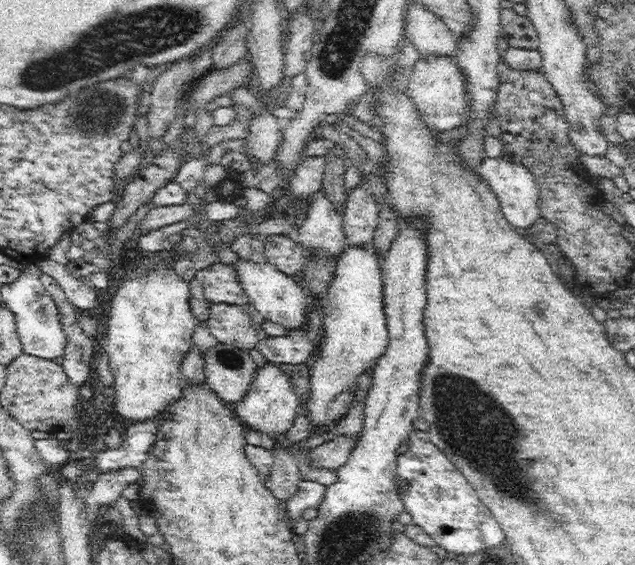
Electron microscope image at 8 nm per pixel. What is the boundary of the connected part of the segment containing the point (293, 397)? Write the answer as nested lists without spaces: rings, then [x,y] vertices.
[[[266,362],[266,364],[261,369],[258,368],[256,370],[248,392],[246,392],[244,398],[241,401],[236,403],[234,410],[248,429],[259,430],[260,432],[264,432],[264,434],[267,434],[272,438],[279,435],[280,438],[283,438],[286,432],[290,430],[290,427],[294,422],[294,416],[300,412],[300,406],[300,397],[296,392],[294,385],[292,384],[291,378],[284,374],[284,371],[279,367],[279,364]]]

